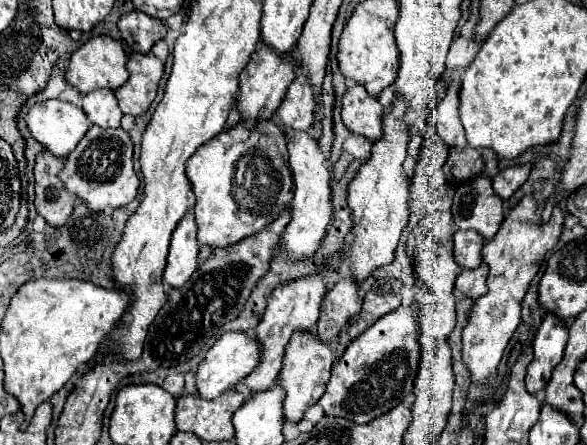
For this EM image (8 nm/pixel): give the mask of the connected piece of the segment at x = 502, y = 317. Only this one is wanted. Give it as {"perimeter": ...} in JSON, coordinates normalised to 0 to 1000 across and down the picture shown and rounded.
{"perimeter":[[[893,440],[865,485],[855,494],[848,521],[821,557],[821,580],[835,598],[831,656],[814,670],[801,697],[801,719],[787,746],[787,804],[804,840],[804,858],[828,858],[845,836],[859,782],[886,728],[886,679],[899,652],[899,638],[917,616],[927,575],[951,548],[961,476],[944,467],[934,499],[920,494],[920,463],[906,440]]]}

